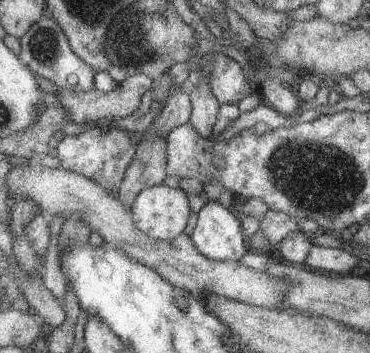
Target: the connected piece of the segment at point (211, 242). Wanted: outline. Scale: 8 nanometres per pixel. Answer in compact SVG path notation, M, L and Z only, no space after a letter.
M207 201L198 212L190 238L201 255L212 260L240 261L249 250L239 222L225 206Z

